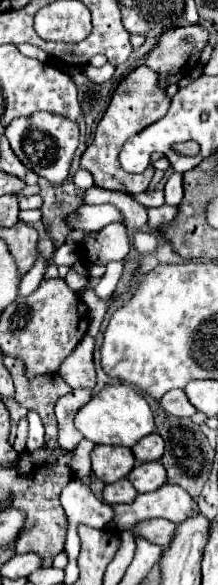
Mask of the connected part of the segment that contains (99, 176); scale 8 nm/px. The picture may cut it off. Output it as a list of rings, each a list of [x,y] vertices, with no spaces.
[[[147,66],[135,68],[119,82],[117,90],[113,92],[107,112],[103,114],[101,122],[95,128],[93,144],[87,146],[85,154],[81,156],[81,168],[89,170],[93,174],[95,186],[105,188],[105,190],[125,192],[125,194],[139,194],[139,192],[147,190],[147,186],[153,178],[153,170],[155,170],[153,164],[149,164],[147,170],[141,174],[129,174],[119,166],[119,150],[131,136],[139,134],[143,128],[157,122],[159,118],[163,118],[165,112],[169,110],[169,104],[171,104],[171,98],[167,98],[165,90],[161,90],[157,86],[157,74],[153,70],[149,70]]]

